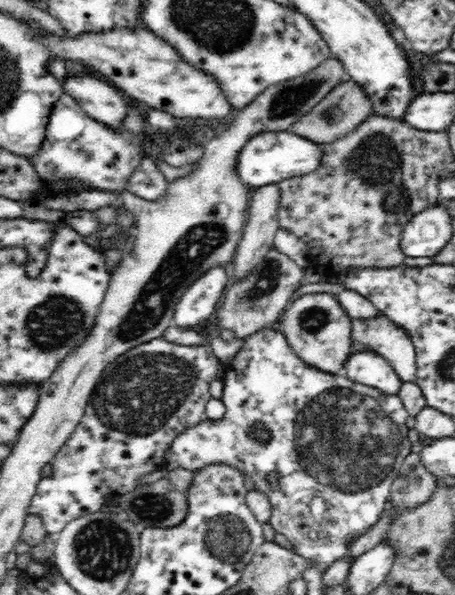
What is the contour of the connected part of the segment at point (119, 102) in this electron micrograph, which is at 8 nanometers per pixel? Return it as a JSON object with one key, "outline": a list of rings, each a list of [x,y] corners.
{"outline":[[[73,74],[63,76],[60,82],[63,83],[64,93],[73,97],[91,118],[103,124],[108,124],[109,126],[115,127],[115,129],[120,129],[119,126],[123,124],[129,115],[129,102],[125,102],[125,98],[123,98],[121,94],[117,94],[117,90],[115,90],[113,86],[109,86],[109,83],[105,82],[104,79],[99,79],[87,74]]]}

